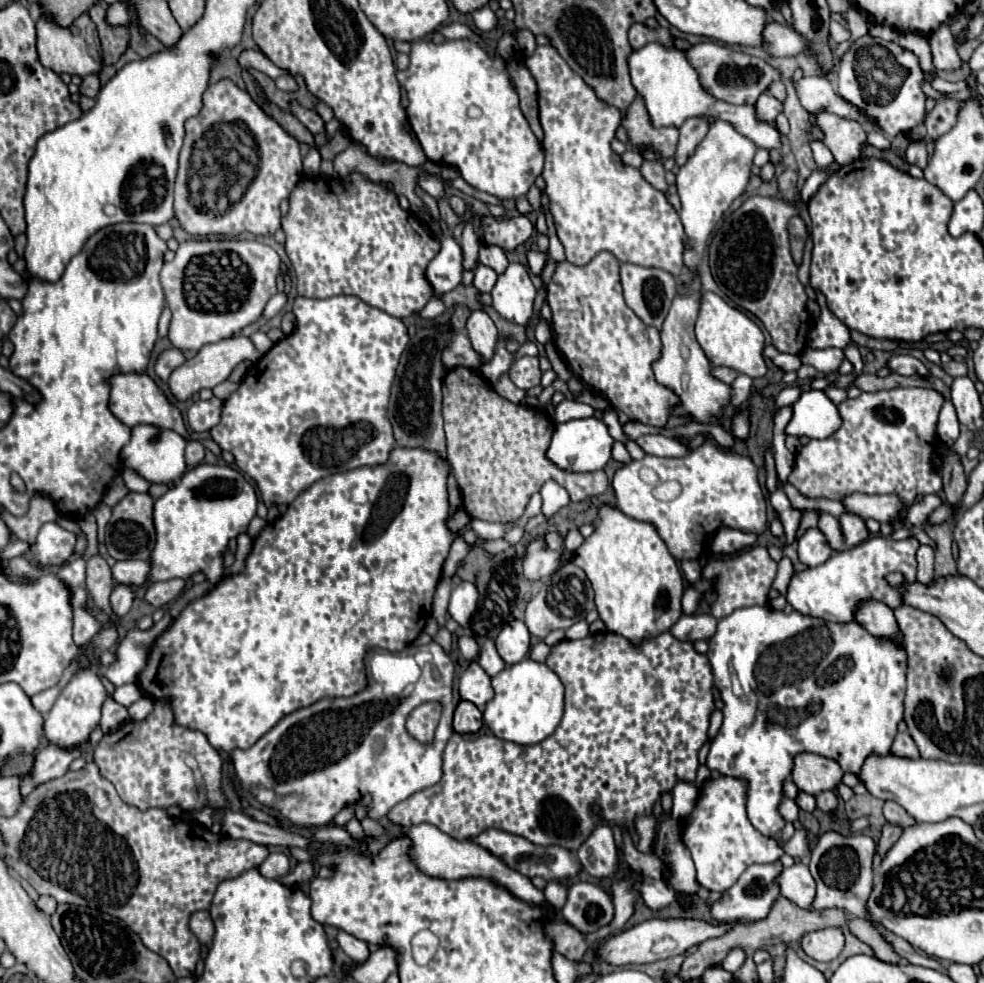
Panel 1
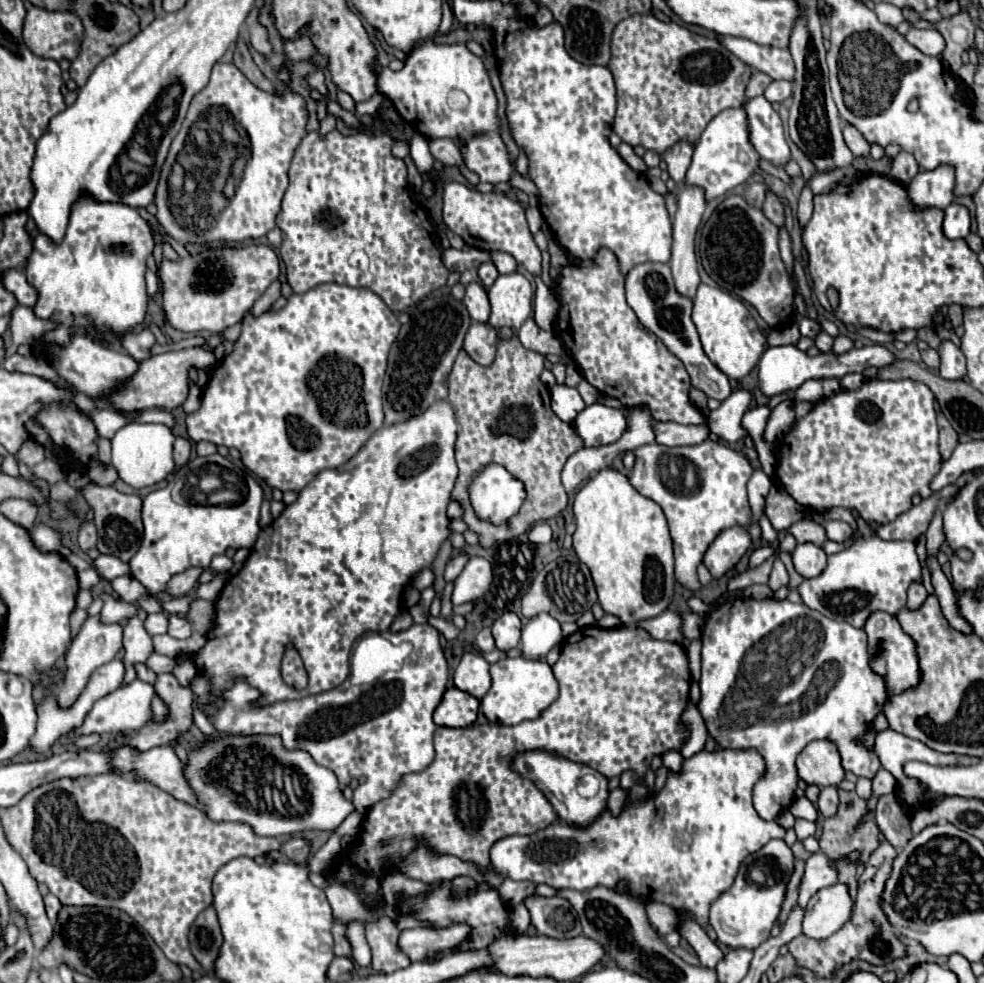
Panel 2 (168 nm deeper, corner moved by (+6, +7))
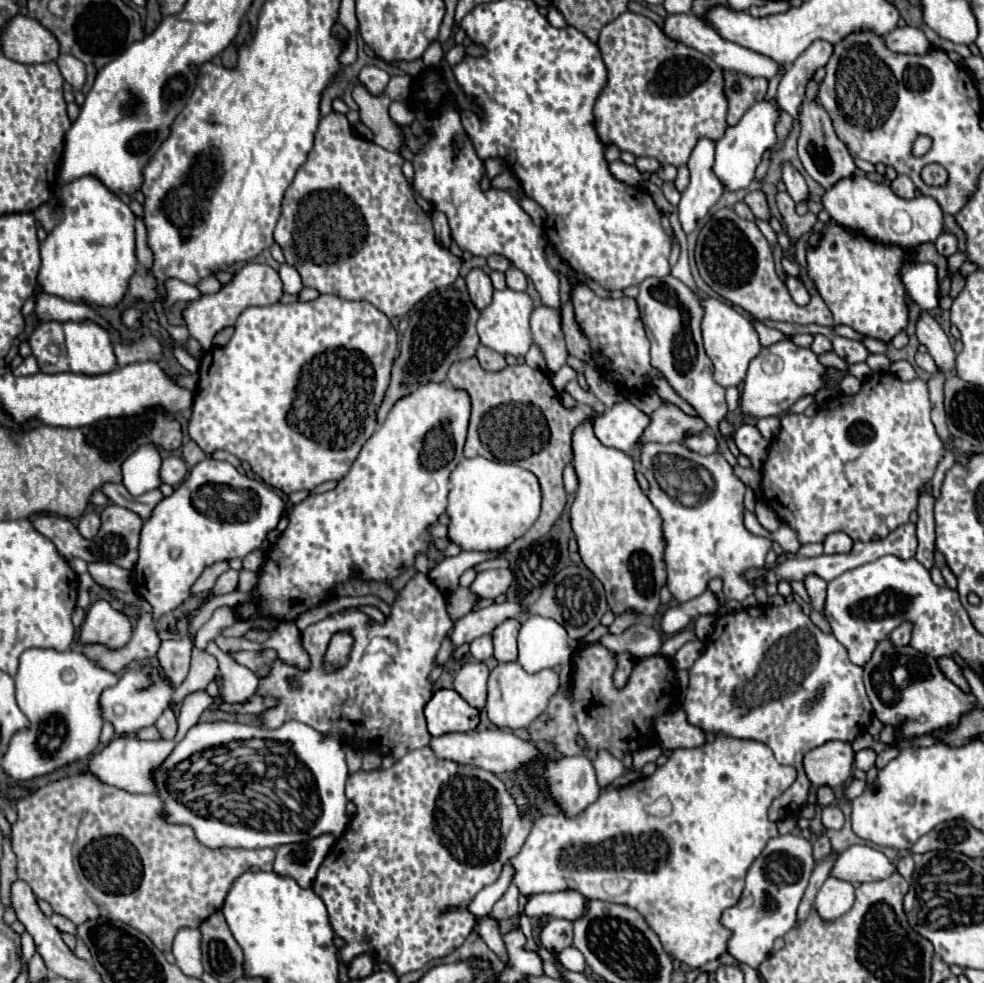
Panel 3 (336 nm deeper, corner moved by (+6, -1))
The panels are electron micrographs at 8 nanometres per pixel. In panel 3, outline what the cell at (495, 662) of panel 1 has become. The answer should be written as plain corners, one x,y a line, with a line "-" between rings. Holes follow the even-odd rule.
481,636
477,640
471,642
471,648
469,648
471,656
479,662
485,662
487,658
493,656
493,644
491,644
491,636

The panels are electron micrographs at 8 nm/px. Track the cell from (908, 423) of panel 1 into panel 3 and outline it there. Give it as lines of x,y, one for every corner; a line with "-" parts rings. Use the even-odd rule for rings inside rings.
871,374
859,394
855,396
835,396
831,402
827,402
825,406
819,408
819,412
813,416
813,418
807,418
805,414
783,414
781,416
781,430
777,434
777,438
771,442
769,446
769,456
763,464
763,480
761,480
761,490
763,490
763,498
765,498
765,504
775,510
775,514
779,516
779,520
783,524
789,524
797,536
799,536
799,542
801,544
807,544
807,542
823,542
827,538
827,534
831,532
837,532
837,530
843,530
847,532
853,540
861,538
861,540
873,540
873,538
883,538
885,534
893,532
897,526
909,522
909,514
917,508
917,502
919,502
919,496
923,494
925,486
931,482
943,454
945,454
945,448
941,444
941,440
937,438
937,432
933,428
933,422
931,422
931,404
929,404
929,392
927,392
927,384
923,380
911,380
911,382
903,382
899,380
895,374

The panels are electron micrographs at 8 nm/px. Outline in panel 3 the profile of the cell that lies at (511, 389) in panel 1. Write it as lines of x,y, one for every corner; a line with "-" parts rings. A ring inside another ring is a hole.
479,346
477,348
477,360
479,360
479,364
485,368
485,370
503,370
507,364
505,364
505,358
499,354
499,352
495,352
495,350
489,350
487,346

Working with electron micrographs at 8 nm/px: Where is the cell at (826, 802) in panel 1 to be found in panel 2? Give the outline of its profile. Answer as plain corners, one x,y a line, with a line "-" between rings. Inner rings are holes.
827,786
821,790
819,794
819,802
817,802
817,810
819,814
823,814
825,818
831,818
837,814
839,808
839,796
837,796
837,788
835,786

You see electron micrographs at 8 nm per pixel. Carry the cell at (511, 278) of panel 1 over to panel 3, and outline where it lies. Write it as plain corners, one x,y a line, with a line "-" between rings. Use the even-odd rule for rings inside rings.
511,288
495,290
493,302
481,312
477,322
477,332
481,338
481,344
487,348
499,352
499,354
513,354
513,356
525,356
529,346
533,344
531,330
529,330
529,318
533,312
533,300
527,292
515,292

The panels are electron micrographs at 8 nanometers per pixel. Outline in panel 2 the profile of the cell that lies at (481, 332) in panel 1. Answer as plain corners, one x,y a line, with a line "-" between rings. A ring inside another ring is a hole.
471,282
467,286
467,292
465,292
465,298
463,298
469,314
473,320
477,322
487,322
489,320
489,298
487,298
487,290
485,286
481,286
479,282

